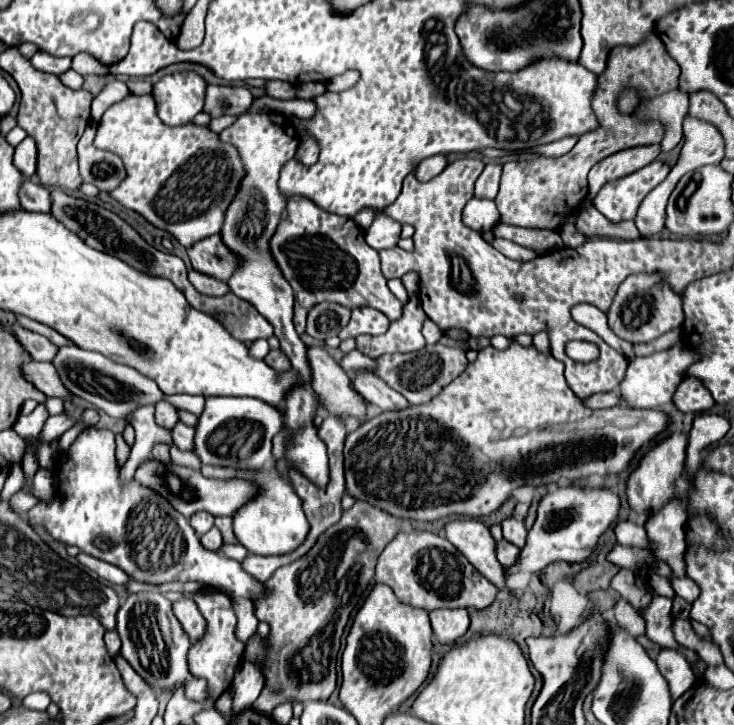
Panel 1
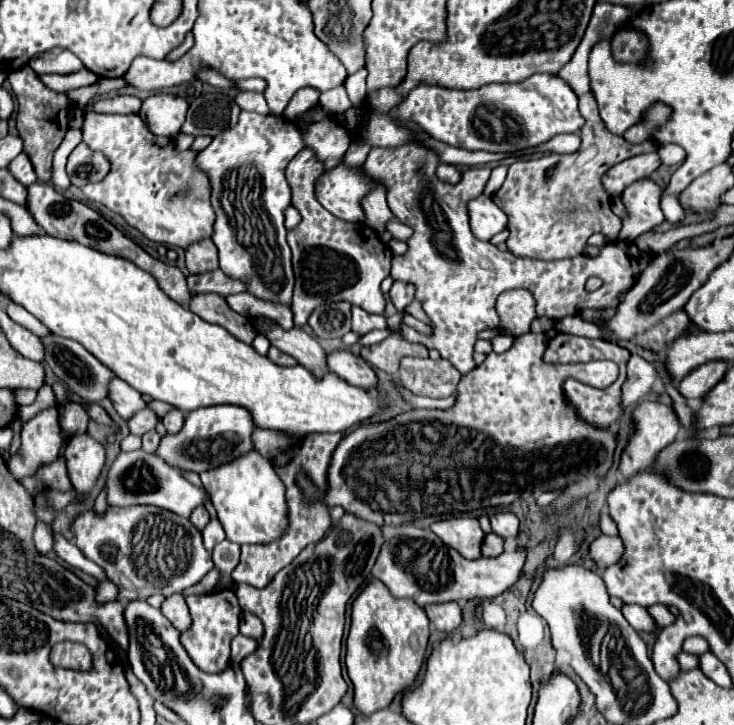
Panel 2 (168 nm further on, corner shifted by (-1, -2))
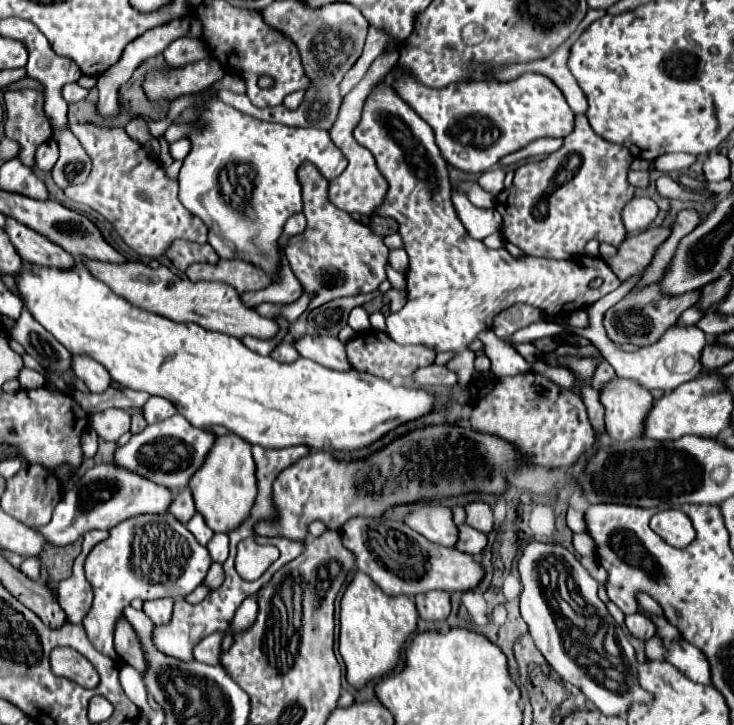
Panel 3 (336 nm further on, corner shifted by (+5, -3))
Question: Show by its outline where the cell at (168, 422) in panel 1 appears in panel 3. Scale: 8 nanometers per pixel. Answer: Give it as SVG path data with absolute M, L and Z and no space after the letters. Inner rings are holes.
M107 409L95 415L95 423L91 421L91 427L95 427L97 435L105 441L117 441L123 433L131 427L131 415L123 409Z

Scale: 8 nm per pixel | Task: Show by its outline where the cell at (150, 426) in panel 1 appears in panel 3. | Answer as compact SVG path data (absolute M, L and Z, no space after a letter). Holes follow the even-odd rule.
M73 355L73 373L93 391L93 393L105 393L109 387L111 387L111 377L109 377L109 371L101 365L101 363L97 363L97 361L93 361L93 359L89 359L89 357L85 357L85 355Z

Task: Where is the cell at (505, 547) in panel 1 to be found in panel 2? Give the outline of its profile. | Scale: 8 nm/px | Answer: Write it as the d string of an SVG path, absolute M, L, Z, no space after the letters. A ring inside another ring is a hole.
M485 534L483 538L483 546L481 546L481 554L491 558L491 556L497 556L503 552L503 538L499 538L497 534Z

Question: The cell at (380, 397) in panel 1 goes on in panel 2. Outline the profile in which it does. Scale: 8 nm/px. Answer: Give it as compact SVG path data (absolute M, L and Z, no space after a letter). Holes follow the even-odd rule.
M351 350L329 352L327 354L327 368L353 386L361 386L365 390L377 388L375 370L361 356L357 356Z

